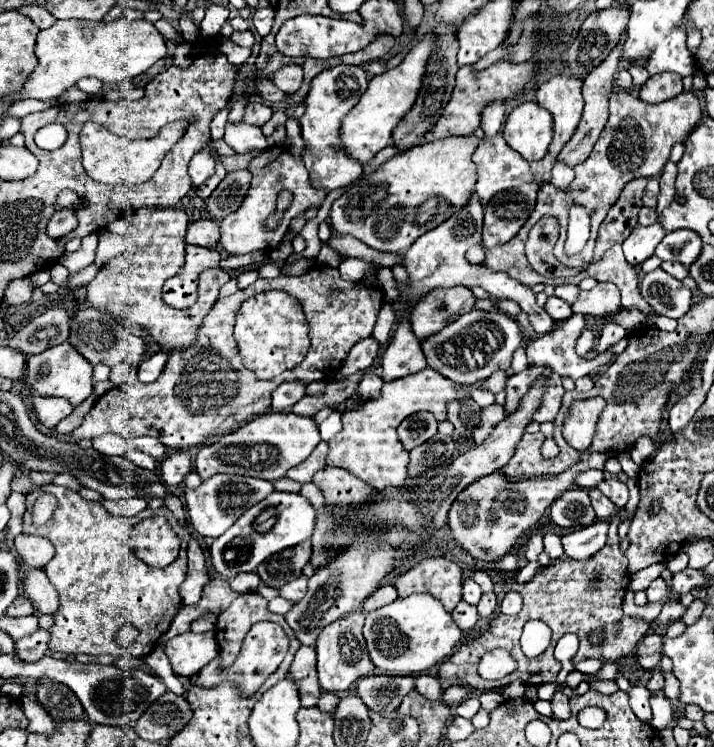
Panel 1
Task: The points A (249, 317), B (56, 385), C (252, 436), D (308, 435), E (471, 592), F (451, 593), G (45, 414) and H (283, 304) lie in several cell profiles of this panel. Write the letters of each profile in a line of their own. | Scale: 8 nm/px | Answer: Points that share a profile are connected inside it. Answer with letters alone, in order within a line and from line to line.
A H
B
C D
E
F
G

